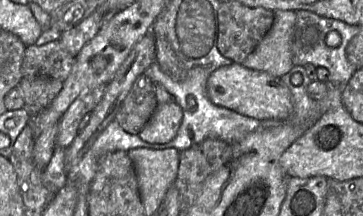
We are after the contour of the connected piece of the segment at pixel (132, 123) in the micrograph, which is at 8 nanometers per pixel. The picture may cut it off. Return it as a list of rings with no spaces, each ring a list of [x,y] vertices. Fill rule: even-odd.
[[[141,74],[122,101],[116,121],[130,134],[139,134],[152,117],[158,105],[153,82]]]

